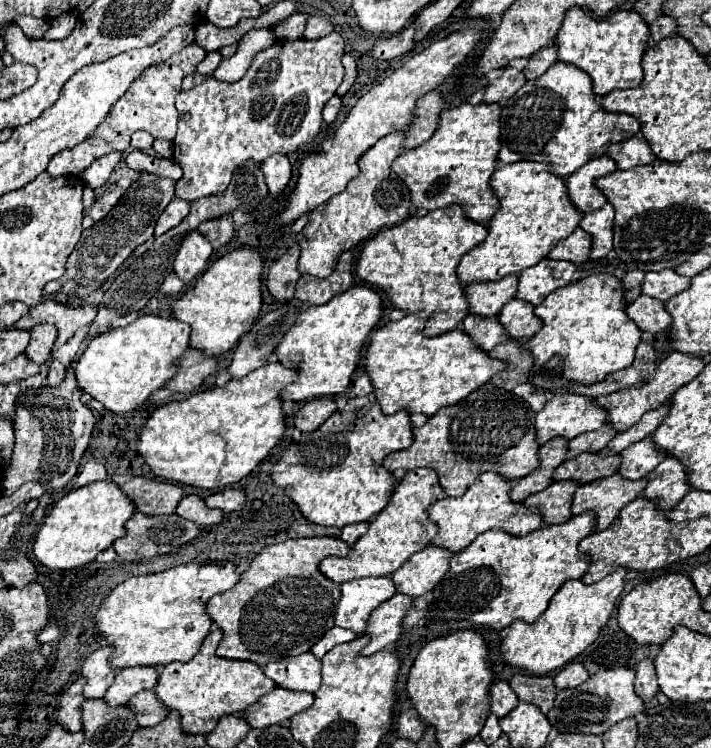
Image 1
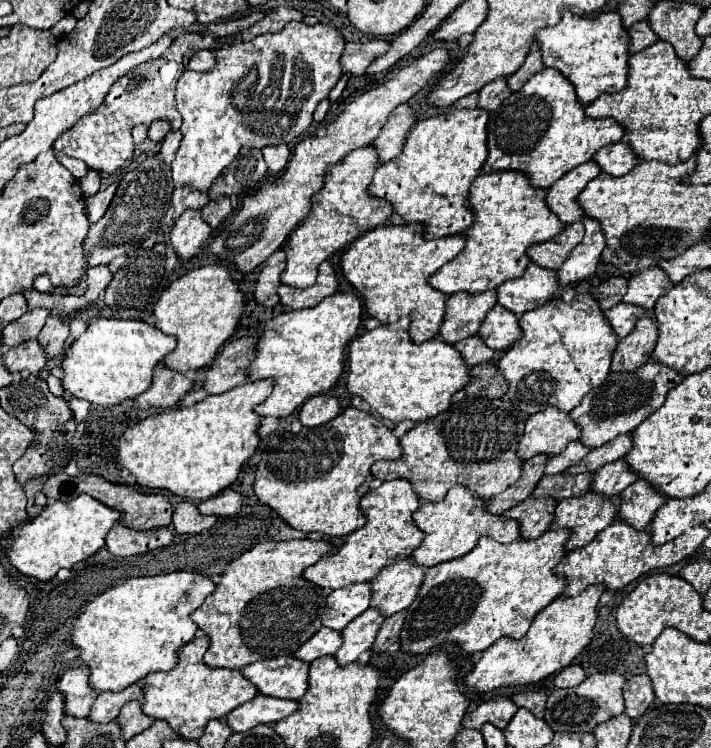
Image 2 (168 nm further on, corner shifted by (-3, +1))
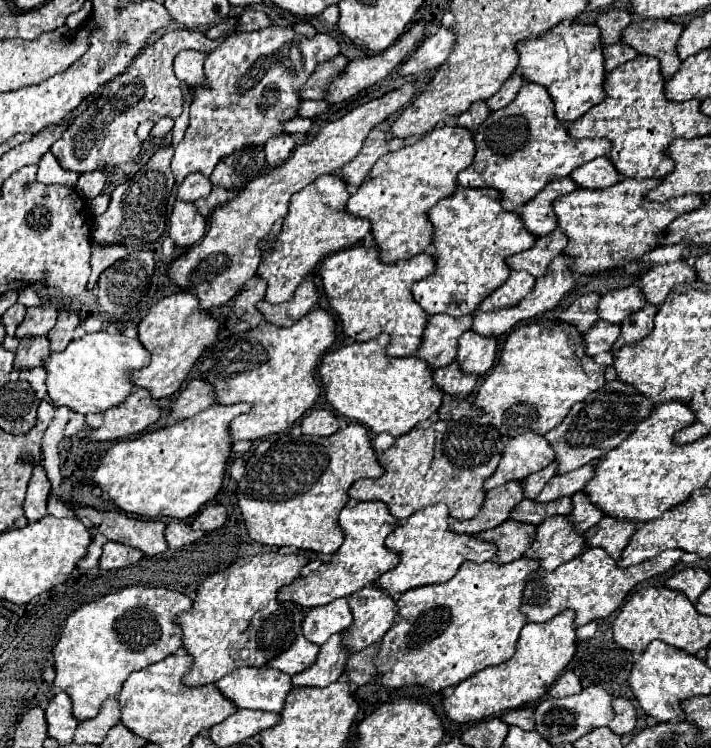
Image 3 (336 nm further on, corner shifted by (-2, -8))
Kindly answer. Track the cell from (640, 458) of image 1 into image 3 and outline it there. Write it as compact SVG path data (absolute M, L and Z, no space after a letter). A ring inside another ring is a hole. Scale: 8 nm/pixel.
M577 492L573 496L573 512L569 514L569 522L573 522L573 526L579 534L583 534L591 526L595 526L601 518L603 518L603 512L597 510L583 492Z

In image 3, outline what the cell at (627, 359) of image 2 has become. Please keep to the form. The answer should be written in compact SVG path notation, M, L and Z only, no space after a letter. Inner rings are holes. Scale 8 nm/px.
M645 304L641 310L637 310L637 314L631 314L629 318L625 318L625 322L621 324L621 336L613 344L613 350L619 350L625 344L633 344L645 338L653 330L655 314L657 314L657 306Z

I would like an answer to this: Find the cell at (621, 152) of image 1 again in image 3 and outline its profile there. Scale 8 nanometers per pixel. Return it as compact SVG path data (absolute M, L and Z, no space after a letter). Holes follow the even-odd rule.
M599 156L579 168L575 168L569 178L573 182L577 182L579 188L609 188L613 186L621 176L615 170L615 166L611 164L609 158Z

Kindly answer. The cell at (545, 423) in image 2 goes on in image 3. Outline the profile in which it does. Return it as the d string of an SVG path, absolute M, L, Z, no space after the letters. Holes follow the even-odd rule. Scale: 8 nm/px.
M525 432L511 438L503 452L497 470L485 480L485 490L497 488L511 480L523 480L529 474L543 470L553 462L553 448L539 434Z

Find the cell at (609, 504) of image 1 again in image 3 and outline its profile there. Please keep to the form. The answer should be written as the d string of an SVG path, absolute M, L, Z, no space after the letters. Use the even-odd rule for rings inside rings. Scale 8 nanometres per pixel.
M567 516L547 518L537 526L533 544L529 546L529 552L523 554L525 558L539 562L537 572L533 572L529 578L543 576L545 572L555 570L557 566L579 556L583 550L585 538L573 530L571 522L567 522Z

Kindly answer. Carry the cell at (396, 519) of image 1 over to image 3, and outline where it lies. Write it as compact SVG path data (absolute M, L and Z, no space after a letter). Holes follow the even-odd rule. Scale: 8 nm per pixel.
M357 502L351 508L343 508L339 514L339 526L345 534L345 540L337 554L331 556L329 562L321 564L315 572L305 578L293 580L291 584L279 590L279 602L293 602L301 608L315 608L329 604L335 598L347 598L353 592L361 590L365 584L371 584L373 578L379 578L393 566L397 566L399 556L385 548L385 538L391 530L397 528L395 518L389 514L381 502Z

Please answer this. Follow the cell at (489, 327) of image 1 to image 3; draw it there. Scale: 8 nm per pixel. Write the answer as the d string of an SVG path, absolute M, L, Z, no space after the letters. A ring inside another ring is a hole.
M453 362L451 366L445 366L441 370L433 370L433 382L435 382L435 386L439 390L443 390L445 394L453 396L455 400L467 398L473 392L477 380L479 380L477 376L465 376L459 370L457 362Z

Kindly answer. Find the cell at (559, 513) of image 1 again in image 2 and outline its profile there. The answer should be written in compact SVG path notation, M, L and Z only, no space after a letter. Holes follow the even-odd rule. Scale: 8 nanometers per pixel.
M528 497L526 501L518 503L516 507L502 513L502 517L512 517L520 521L522 537L524 539L536 539L544 535L554 519L554 509L558 501L548 497Z

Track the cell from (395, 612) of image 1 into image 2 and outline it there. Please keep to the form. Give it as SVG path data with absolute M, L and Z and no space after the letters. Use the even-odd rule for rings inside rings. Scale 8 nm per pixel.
M370 607L366 609L366 613L362 613L362 617L356 617L354 621L350 621L350 625L342 631L344 643L334 655L336 661L340 665L348 665L348 663L354 663L360 657L360 653L370 651L384 619L386 617L382 617L378 609Z

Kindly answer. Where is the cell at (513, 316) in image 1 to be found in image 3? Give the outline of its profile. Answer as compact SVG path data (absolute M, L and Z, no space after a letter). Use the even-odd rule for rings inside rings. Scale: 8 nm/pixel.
M465 332L459 338L457 364L463 374L485 376L497 358L497 340L483 338L475 332Z

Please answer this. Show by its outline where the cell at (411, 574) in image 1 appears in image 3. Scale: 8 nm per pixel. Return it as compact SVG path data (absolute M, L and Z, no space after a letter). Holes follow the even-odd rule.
M365 586L349 596L349 610L353 610L353 626L343 632L343 648L347 654L355 654L379 642L389 630L395 618L395 600L377 586Z

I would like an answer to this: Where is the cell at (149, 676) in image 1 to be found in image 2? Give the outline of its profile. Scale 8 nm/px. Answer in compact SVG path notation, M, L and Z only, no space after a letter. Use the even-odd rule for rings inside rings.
M134 683L118 693L100 693L98 699L94 701L88 717L96 723L114 721L122 709L122 705L128 701L134 701L134 699L142 699L142 685L140 683Z

